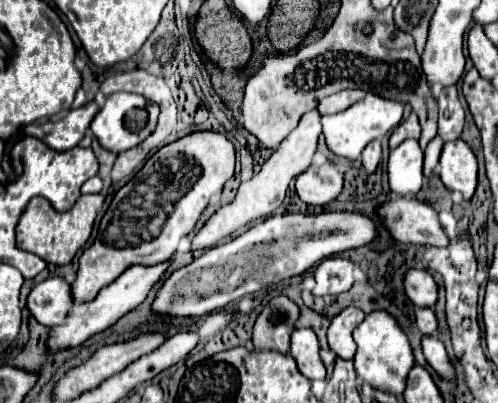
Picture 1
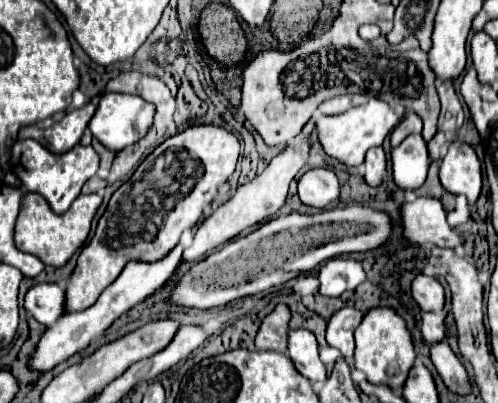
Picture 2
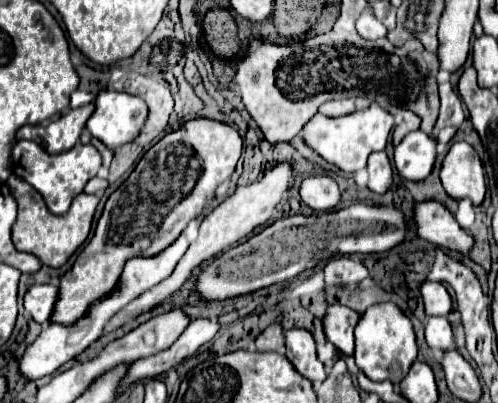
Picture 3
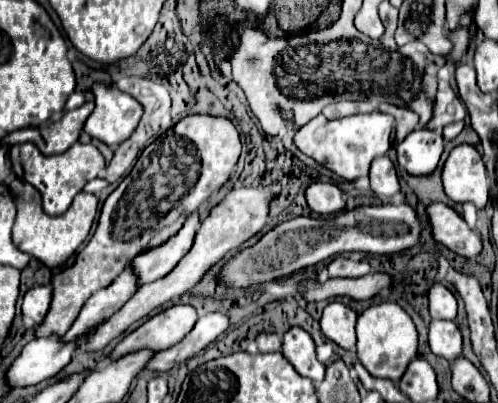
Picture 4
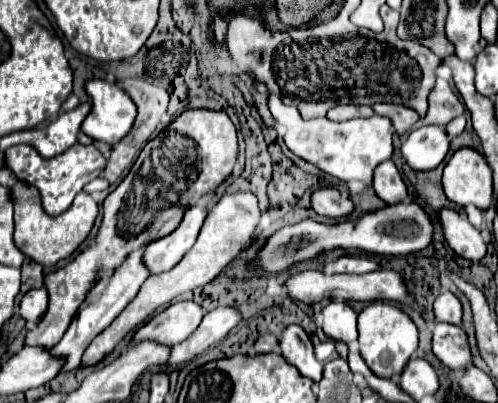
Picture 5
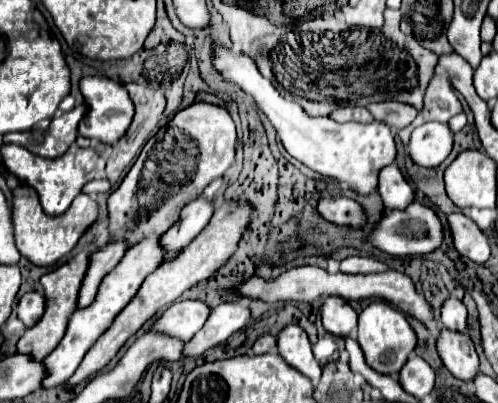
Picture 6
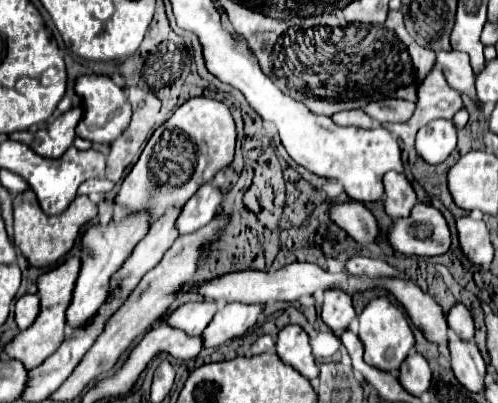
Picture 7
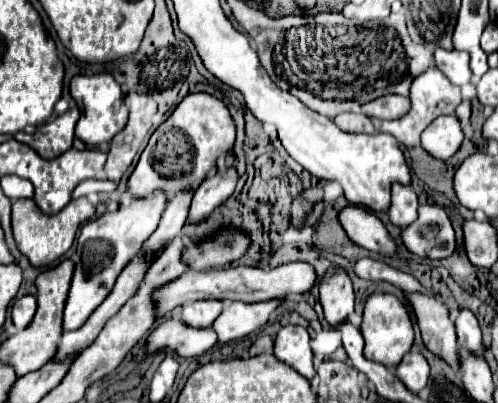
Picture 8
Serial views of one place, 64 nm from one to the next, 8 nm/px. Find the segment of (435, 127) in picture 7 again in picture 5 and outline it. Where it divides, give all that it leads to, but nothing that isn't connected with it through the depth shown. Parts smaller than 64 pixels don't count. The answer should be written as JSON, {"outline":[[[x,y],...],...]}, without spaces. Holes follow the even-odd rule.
{"outline":[[[422,126],[408,134],[402,142],[402,158],[404,162],[418,172],[434,170],[448,152],[448,136],[438,126]]]}

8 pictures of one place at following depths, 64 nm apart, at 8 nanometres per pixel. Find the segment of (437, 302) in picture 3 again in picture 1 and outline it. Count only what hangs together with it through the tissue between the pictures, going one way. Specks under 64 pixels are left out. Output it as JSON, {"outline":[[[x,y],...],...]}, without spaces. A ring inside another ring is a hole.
{"outline":[[[412,268],[406,272],[404,290],[406,290],[406,296],[416,306],[432,306],[438,298],[438,286],[432,274],[426,270],[418,270],[418,268]]]}

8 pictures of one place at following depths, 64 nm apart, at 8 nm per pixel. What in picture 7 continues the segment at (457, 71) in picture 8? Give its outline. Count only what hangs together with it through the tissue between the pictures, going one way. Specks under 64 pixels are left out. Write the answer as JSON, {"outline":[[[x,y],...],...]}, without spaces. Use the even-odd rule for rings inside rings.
{"outline":[[[438,52],[436,62],[442,66],[442,72],[448,80],[448,84],[458,90],[460,94],[466,94],[476,106],[480,106],[482,102],[476,96],[476,88],[474,88],[474,72],[470,66],[468,56],[464,56],[464,52]]]}

